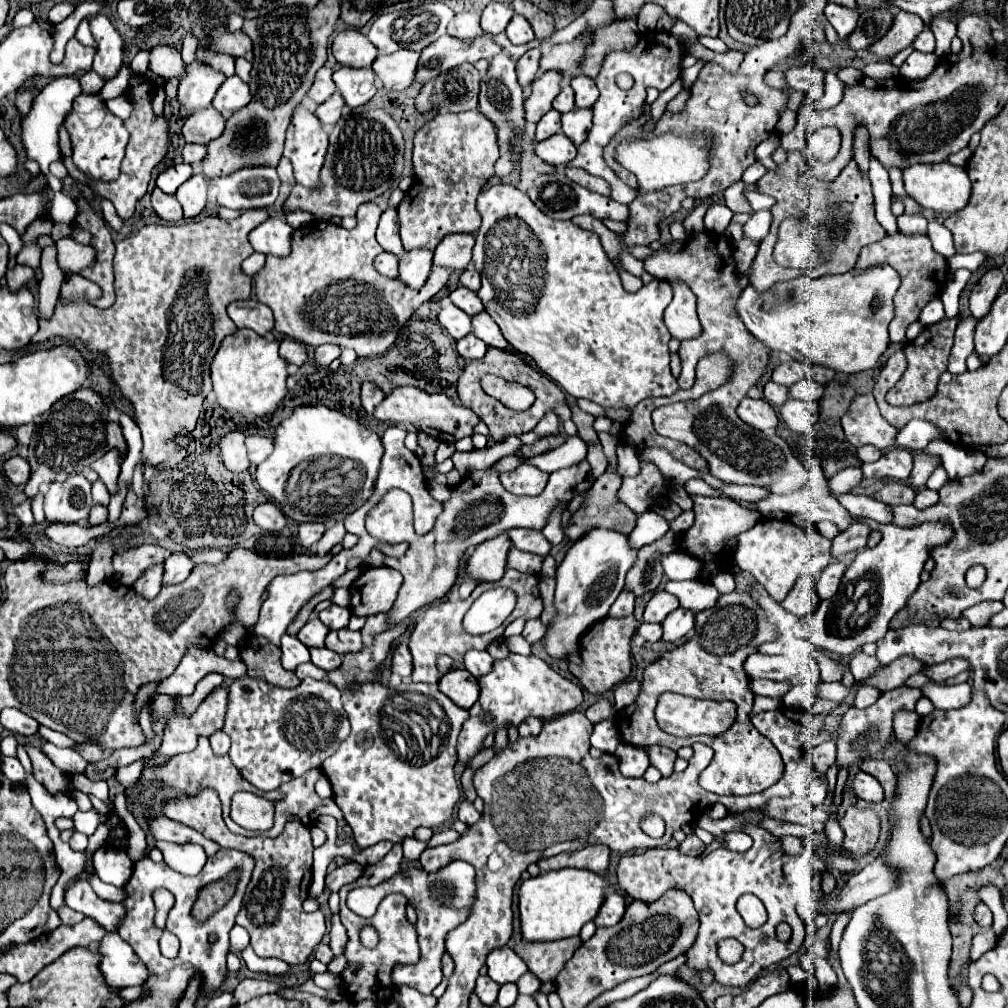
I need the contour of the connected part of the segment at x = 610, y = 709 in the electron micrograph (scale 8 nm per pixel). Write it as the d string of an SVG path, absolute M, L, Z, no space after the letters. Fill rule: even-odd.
M604 697L596 699L596 703L586 709L586 717L588 717L592 723L600 723L600 721L604 721L604 719L610 719L612 715L614 715L614 705L612 705L608 699L604 699Z

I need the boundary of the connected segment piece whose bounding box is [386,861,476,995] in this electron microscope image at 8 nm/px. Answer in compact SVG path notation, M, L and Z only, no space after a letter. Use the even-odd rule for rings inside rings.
M452 861L450 865L438 869L438 871L424 871L416 867L408 867L392 875L388 881L390 893L402 893L408 899L408 905L412 905L418 913L418 943L420 943L420 963L414 967L400 967L396 973L392 973L392 981L400 985L408 985L422 995L430 995L442 981L442 955L446 953L446 935L456 929L456 925L464 923L472 911L474 897L476 897L476 885L474 885L474 869L472 865L464 861ZM434 887L444 887L448 893L444 897L434 895Z

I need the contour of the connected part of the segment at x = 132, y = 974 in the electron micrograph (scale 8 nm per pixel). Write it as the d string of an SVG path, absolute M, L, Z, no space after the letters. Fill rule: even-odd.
M108 931L98 947L100 973L110 989L122 989L140 985L148 977L148 969L132 951L132 947L120 939L118 931Z

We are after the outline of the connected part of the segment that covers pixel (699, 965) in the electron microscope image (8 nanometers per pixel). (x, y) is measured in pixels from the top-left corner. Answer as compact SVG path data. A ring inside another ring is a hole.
M750 823L742 830L750 837L754 837L754 845L746 853L734 853L722 847L708 853L706 857L700 855L690 857L690 855L682 855L674 847L668 849L656 847L634 855L622 855L622 859L616 865L618 889L624 895L632 897L634 901L650 903L658 899L660 893L664 893L668 887L684 887L684 891L692 897L700 917L698 937L694 945L684 953L686 965L696 973L702 973L704 969L712 969L716 983L720 983L722 987L738 987L738 989L748 987L766 965L780 963L782 959L796 953L806 937L806 927L800 915L796 913L794 899L786 895L786 879L782 875L784 851L780 847L780 839L760 829L758 823ZM744 893L756 895L764 903L764 907L770 909L770 919L766 921L766 925L758 929L746 927L744 919L736 911L736 901ZM782 921L786 921L792 927L792 937L786 943L776 937L776 925ZM724 937L734 937L744 945L744 955L734 965L726 965L716 955L716 943L718 939ZM762 937L766 937L766 941L762 941Z

